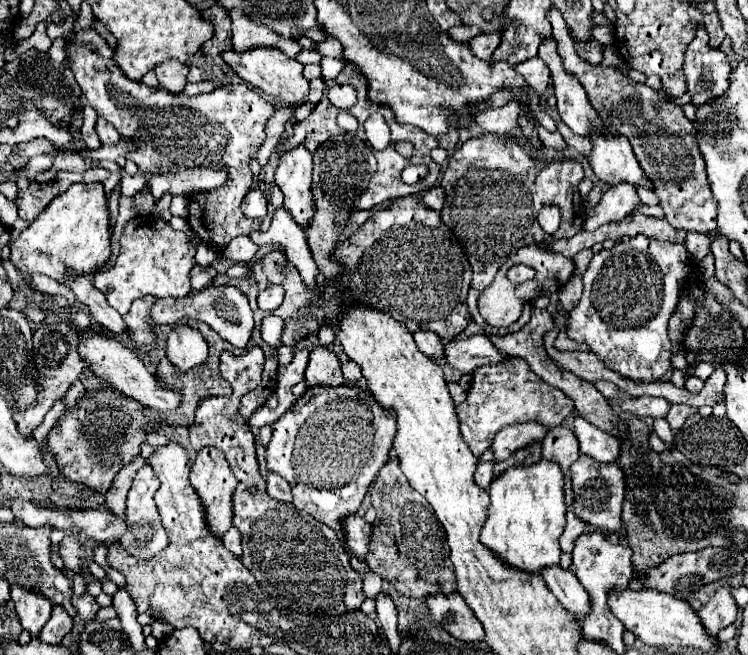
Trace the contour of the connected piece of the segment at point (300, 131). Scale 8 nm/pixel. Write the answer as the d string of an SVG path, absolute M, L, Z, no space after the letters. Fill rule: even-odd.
M322 96L322 100L312 110L312 114L306 120L294 124L294 136L282 144L280 154L300 144L304 144L304 148L310 148L310 152L314 152L326 140L338 136L342 130L336 124L336 116L338 116L338 108L334 108L330 100Z

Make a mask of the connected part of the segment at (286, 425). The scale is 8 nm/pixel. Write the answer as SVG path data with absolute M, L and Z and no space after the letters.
M308 388L302 398L298 398L294 406L276 424L272 424L272 440L266 448L266 468L268 472L276 472L286 478L292 488L296 488L296 472L292 472L292 440L296 440L300 424L316 412L316 406L324 396L326 388Z

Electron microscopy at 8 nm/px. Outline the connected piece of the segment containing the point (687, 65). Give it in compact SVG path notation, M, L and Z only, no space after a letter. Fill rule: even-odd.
M700 28L684 58L684 76L692 104L698 108L700 104L708 104L722 96L728 90L730 70L732 68L726 54L712 50L708 44L708 34Z

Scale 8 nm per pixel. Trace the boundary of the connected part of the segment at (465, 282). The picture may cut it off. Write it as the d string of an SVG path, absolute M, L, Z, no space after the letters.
M416 196L398 198L380 208L352 234L352 238L348 238L334 250L334 256L344 268L340 280L320 278L316 288L310 288L302 282L298 268L288 262L282 248L276 248L262 256L258 262L254 262L250 266L248 278L228 278L226 274L220 274L218 282L222 282L223 278L221 285L238 287L248 298L256 320L254 346L260 346L266 356L262 384L242 396L242 402L238 406L238 412L244 420L248 420L254 410L262 408L268 396L276 390L274 386L278 350L274 346L268 346L260 338L260 324L266 318L266 312L256 306L258 292L272 284L282 284L286 290L282 306L272 312L274 316L284 318L284 332L306 332L306 328L308 332L318 332L322 326L336 328L340 324L340 316L344 314L344 308L354 304L370 306L384 314L390 314L394 320L402 322L412 334L418 330L436 332L440 340L456 338L472 322L466 304L472 280L472 266L468 262L468 256L464 254L456 236L444 226L440 214L426 208Z

